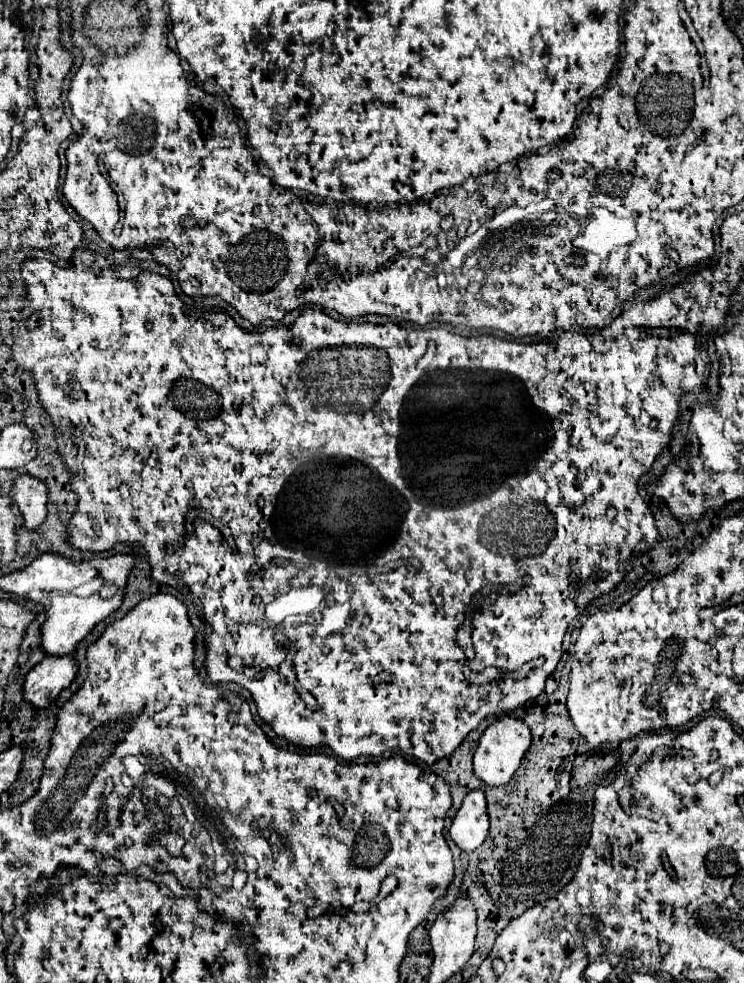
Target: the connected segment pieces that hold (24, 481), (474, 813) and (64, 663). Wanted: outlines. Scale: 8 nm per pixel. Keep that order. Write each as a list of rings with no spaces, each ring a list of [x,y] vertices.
[[[19,475],[11,487],[11,499],[19,505],[27,529],[39,527],[47,517],[47,487],[41,479]]]
[[[473,789],[463,799],[461,809],[453,817],[449,835],[459,849],[471,853],[487,839],[487,833],[489,833],[489,815],[485,795],[481,789]]]
[[[47,655],[35,665],[25,679],[25,699],[35,709],[45,709],[53,703],[63,689],[67,689],[77,677],[77,661],[71,655],[53,657]]]

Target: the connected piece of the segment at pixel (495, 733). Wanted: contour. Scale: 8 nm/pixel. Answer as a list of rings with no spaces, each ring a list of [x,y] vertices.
[[[501,717],[499,721],[491,723],[479,743],[477,743],[477,749],[475,749],[475,755],[473,755],[473,769],[475,769],[475,775],[485,781],[485,785],[507,785],[515,771],[519,769],[519,763],[523,759],[523,755],[527,753],[531,745],[531,729],[521,721],[521,719],[515,719],[515,717]]]

